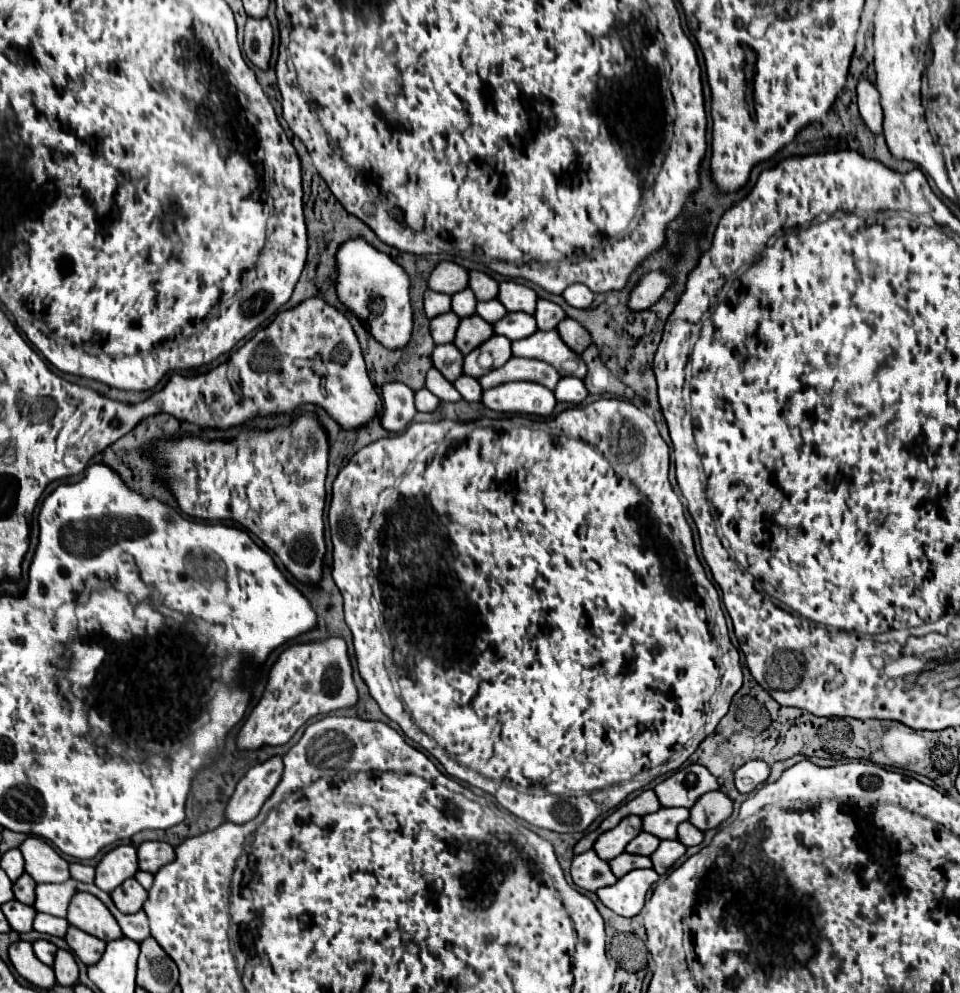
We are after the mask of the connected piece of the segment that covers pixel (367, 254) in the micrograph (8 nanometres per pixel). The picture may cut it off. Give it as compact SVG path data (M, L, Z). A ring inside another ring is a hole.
M353 239L337 251L337 295L341 303L365 321L367 331L389 349L405 347L413 331L413 311L409 301L409 277L389 255L373 249L365 239Z

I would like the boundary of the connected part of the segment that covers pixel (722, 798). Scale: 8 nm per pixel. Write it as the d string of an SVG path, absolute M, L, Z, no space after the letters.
M711 791L697 799L697 805L689 809L689 823L693 823L699 831L713 829L729 819L733 811L733 803L721 791Z

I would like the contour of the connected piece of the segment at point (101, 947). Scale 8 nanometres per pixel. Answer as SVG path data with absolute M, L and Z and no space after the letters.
M69 927L67 935L65 935L65 941L69 945L69 949L85 963L85 965L93 965L101 959L103 951L105 951L105 941L77 929L77 927Z

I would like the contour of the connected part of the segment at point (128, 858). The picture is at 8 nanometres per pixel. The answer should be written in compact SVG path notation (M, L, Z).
M131 845L111 849L95 867L95 885L111 893L121 881L137 873L137 851Z

